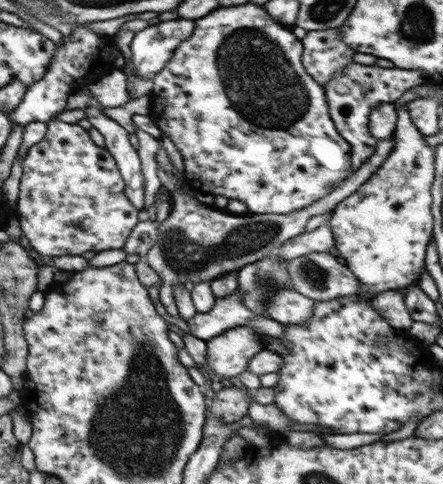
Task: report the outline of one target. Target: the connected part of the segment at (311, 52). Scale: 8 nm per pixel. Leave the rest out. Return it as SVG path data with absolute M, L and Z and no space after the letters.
M339 28L307 31L303 42L301 63L306 72L324 86L335 72L344 71L345 66L354 62L353 48L342 42Z

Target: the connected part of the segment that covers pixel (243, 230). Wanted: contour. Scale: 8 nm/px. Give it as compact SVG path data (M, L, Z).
M393 137L388 138L388 140L378 141L374 154L358 170L355 170L354 173L350 173L350 176L340 183L338 188L330 191L326 196L323 196L321 200L312 202L310 206L307 206L302 210L297 210L296 212L291 212L290 214L247 213L238 215L202 204L201 202L198 202L195 197L185 194L182 191L182 186L179 185L177 178L162 167L158 167L157 164L158 178L161 180L161 184L167 188L167 192L170 194L173 205L168 218L158 224L156 242L145 254L145 259L148 266L153 268L162 280L158 296L160 296L159 300L168 311L168 314L170 314L170 316L177 315L173 289L175 283L184 284L185 282L188 282L188 280L191 280L194 284L211 281L213 278L218 278L223 274L238 271L243 266L252 264L254 261L275 256L275 252L280 246L285 242L288 242L291 238L305 232L305 223L309 218L312 218L312 216L316 216L317 214L326 214L327 212L330 212L341 200L344 200L355 193L362 184L366 183L368 180L373 180L376 170L382 166L382 163L386 160L387 155L393 151L393 148Z

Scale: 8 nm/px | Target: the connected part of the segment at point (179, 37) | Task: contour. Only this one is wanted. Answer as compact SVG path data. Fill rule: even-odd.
M182 18L160 21L136 32L130 43L131 68L136 76L153 78L194 29L195 20Z

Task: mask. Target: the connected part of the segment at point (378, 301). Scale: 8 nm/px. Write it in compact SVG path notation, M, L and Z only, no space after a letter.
M395 290L381 291L373 297L373 305L373 309L390 322L392 328L403 332L410 330L413 320L400 293Z

